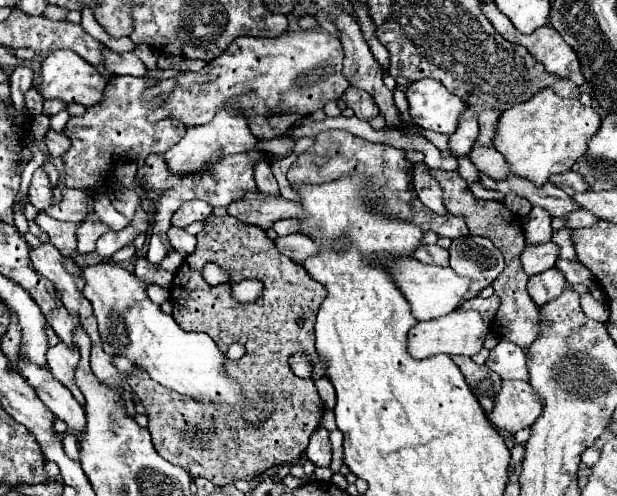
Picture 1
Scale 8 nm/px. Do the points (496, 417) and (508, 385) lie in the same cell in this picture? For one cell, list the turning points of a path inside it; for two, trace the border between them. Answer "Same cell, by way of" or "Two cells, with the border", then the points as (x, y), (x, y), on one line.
Same cell, by way of (504, 401)

